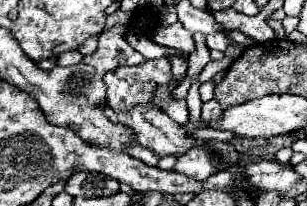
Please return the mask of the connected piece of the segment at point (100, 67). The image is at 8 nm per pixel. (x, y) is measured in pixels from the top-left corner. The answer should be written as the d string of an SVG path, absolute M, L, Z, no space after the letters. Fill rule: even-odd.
M115 24L99 36L99 48L91 56L85 56L83 62L91 64L99 76L117 66L135 66L143 64L145 58L125 40L129 32L127 24Z

